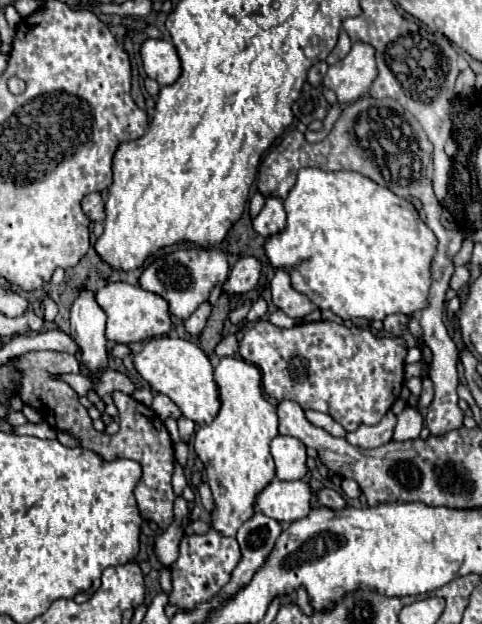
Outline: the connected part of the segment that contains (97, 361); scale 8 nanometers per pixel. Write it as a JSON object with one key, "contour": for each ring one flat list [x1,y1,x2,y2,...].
{"contour":[[82,286,70,308,70,336,78,342,82,350,80,360,92,376,108,368,108,340,104,330,106,314,100,310,94,292,88,286]]}

